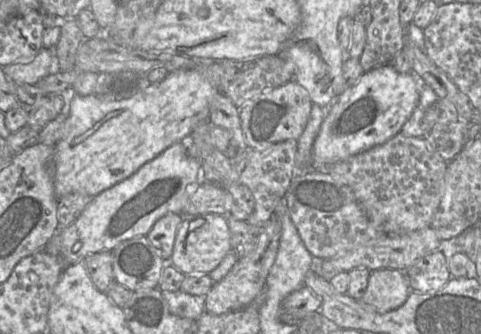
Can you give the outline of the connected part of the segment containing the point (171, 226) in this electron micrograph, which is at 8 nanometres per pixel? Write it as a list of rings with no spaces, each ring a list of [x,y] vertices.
[[[168,213],[146,234],[151,245],[165,261],[172,255],[176,233],[183,220],[180,213]]]

